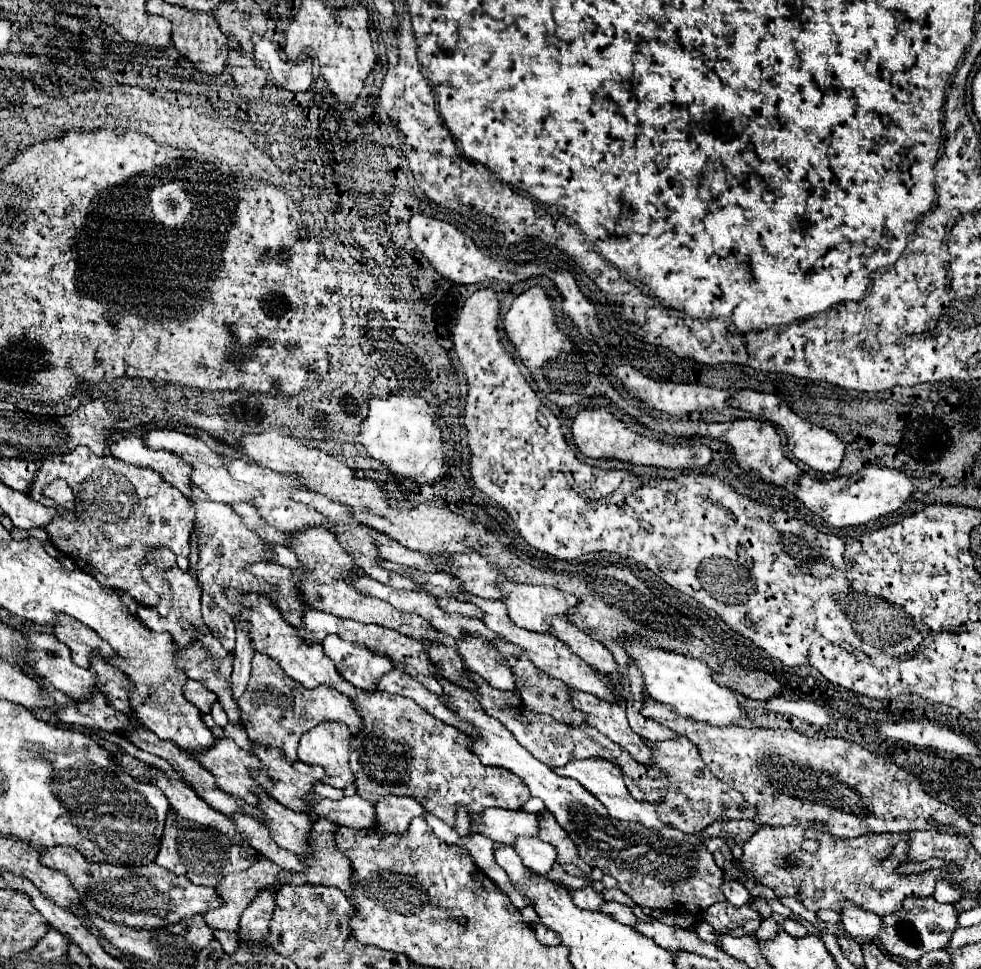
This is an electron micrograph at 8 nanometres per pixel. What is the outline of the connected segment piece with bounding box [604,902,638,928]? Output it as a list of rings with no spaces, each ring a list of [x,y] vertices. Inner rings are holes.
[[[606,902],[606,912],[604,914],[608,914],[610,918],[620,920],[622,924],[632,926],[632,928],[638,924],[638,916],[632,912],[632,908],[628,908],[624,904],[618,904],[618,902]]]

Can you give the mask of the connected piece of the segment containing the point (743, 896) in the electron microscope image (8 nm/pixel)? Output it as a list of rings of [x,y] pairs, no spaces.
[[[737,880],[724,882],[721,888],[725,899],[732,904],[732,906],[736,906],[736,908],[744,906],[744,904],[752,898],[750,892]]]

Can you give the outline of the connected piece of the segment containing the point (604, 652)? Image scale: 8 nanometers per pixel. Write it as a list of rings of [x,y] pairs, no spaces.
[[[566,618],[550,620],[550,624],[554,628],[552,634],[558,636],[562,642],[566,642],[570,646],[570,650],[574,654],[578,654],[582,660],[586,660],[592,668],[606,672],[606,674],[618,672],[618,664],[616,664],[614,656],[610,654],[610,650],[604,644],[600,644],[598,640],[594,640],[590,634],[582,632],[578,626],[574,626]]]

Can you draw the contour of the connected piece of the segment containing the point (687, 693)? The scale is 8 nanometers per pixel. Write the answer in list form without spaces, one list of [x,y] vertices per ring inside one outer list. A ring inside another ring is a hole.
[[[622,640],[620,644],[644,672],[644,692],[654,700],[672,706],[682,716],[690,716],[710,726],[752,726],[752,722],[748,720],[748,712],[738,702],[738,692],[728,686],[716,684],[712,680],[712,670],[708,664],[690,656],[674,654],[664,648],[652,648],[634,640]]]

